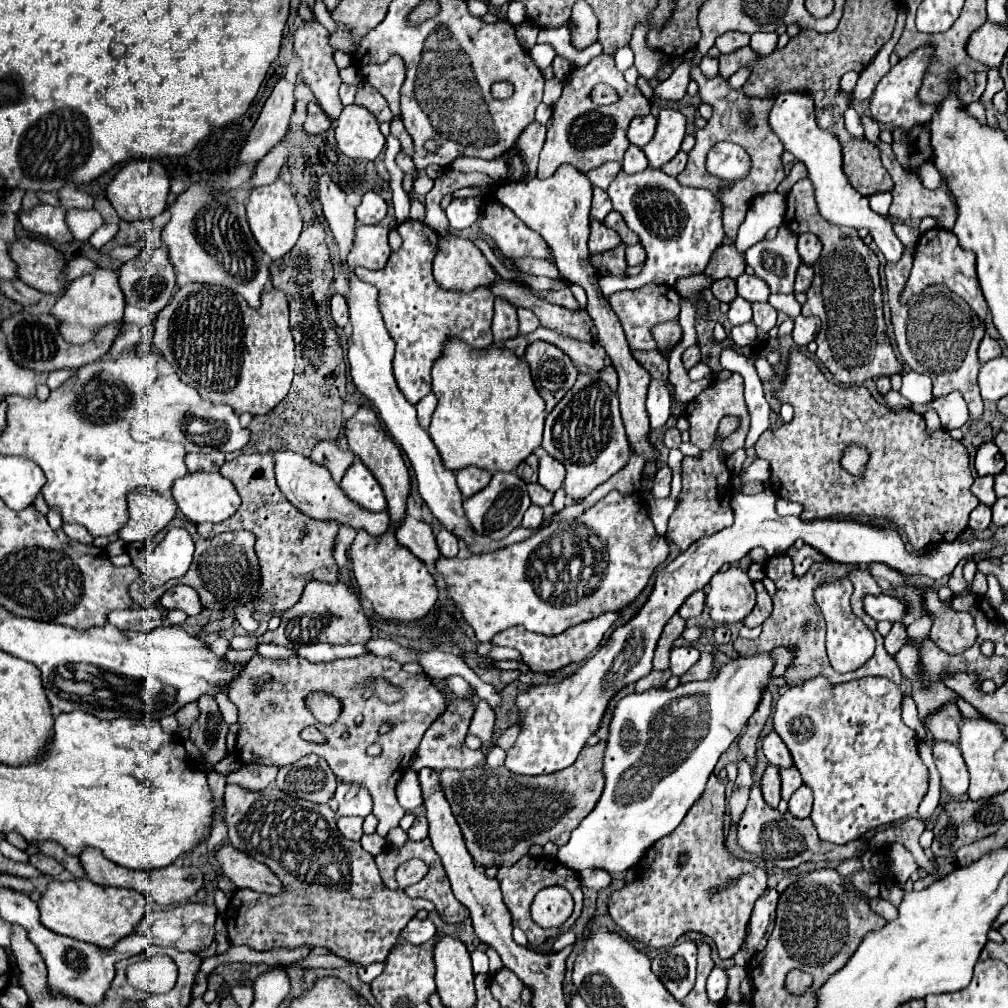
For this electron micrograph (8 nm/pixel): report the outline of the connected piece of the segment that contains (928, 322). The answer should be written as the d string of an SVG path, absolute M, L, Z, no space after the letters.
M893 224L893 230L897 232L899 240L905 246L905 254L901 256L899 262L885 264L889 306L893 314L893 328L895 328L899 352L905 364L913 372L927 374L933 380L935 396L945 396L953 390L959 390L969 406L971 418L979 418L983 412L983 400L981 400L979 386L977 386L977 374L981 366L977 358L977 348L979 348L981 338L985 336L985 324L979 320L979 316L969 308L969 304L961 296L957 296L943 284L925 286L921 294L913 296L913 300L909 300L907 304L901 304L899 298L911 272L919 230L907 224Z

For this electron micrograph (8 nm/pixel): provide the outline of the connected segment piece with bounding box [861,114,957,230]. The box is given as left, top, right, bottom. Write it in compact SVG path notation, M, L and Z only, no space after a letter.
M865 114L861 116L861 122L863 122L863 128L865 128L865 138L867 138L867 140L873 140L873 142L879 146L883 166L885 166L885 170L889 172L889 176L893 178L893 182L895 182L895 188L893 188L893 192L891 192L891 194L893 194L893 204L891 204L891 208L889 208L889 216L899 218L899 220L911 220L911 218L919 218L919 220L921 220L921 218L931 216L931 218L937 220L937 226L939 226L939 228L943 228L943 230L953 230L955 216L957 216L957 206L953 204L953 196L949 196L949 192L945 192L945 188L927 190L927 188L921 184L921 180L917 178L917 174L909 174L909 172L905 172L905 170L899 166L899 162L895 160L895 154L893 154L891 146L879 140L879 124L877 124L873 118L865 116Z

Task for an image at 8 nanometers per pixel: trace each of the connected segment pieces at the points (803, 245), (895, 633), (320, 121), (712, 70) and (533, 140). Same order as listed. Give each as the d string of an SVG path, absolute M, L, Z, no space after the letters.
M801 234L797 248L799 248L801 260L803 260L805 264L809 264L809 266L815 264L817 258L819 258L819 254L821 254L821 242L819 242L817 236L813 236L813 234Z
M896 622L889 634L884 638L884 647L891 656L895 656L895 652L898 652L908 642L908 638L904 625Z
M313 100L309 102L309 112L307 112L307 120L305 120L305 132L309 134L323 134L327 132L331 126L331 118L321 110L321 106Z
M705 54L703 56L703 60L701 60L701 70L703 70L703 74L705 76L709 76L709 78L713 78L715 74L717 74L717 68L719 68L719 64L717 64L717 58L711 58L709 54Z
M533 122L533 124L523 132L523 136L519 136L517 146L513 146L513 150L515 150L517 154L521 154L523 160L527 162L527 166L529 166L529 172L531 172L531 174L529 174L527 178L535 178L537 160L539 160L541 144L543 144L543 140L545 140L545 132L547 132L545 126Z

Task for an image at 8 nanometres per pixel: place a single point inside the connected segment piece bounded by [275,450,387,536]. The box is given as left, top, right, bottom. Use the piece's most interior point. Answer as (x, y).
(310, 487)

